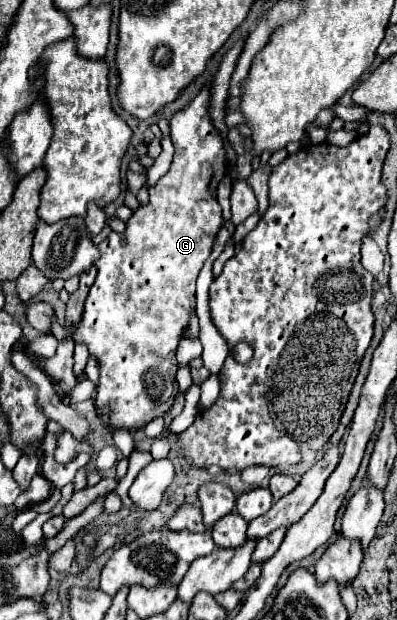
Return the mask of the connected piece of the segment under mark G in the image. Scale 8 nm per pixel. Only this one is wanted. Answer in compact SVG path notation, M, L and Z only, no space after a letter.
M205 86L187 108L173 114L171 142L175 146L175 156L169 172L149 188L149 204L139 206L141 210L133 212L127 222L127 230L123 234L111 232L97 246L101 252L101 258L95 262L97 278L89 290L83 318L73 328L73 340L85 342L89 352L99 360L101 378L97 384L95 406L101 422L111 432L119 428L143 428L153 418L163 416L173 406L173 398L179 390L175 382L175 350L183 330L187 328L189 312L195 308L195 280L223 222L221 206L215 196L217 184L225 176L227 166L223 142L211 124L207 104L209 86Z

